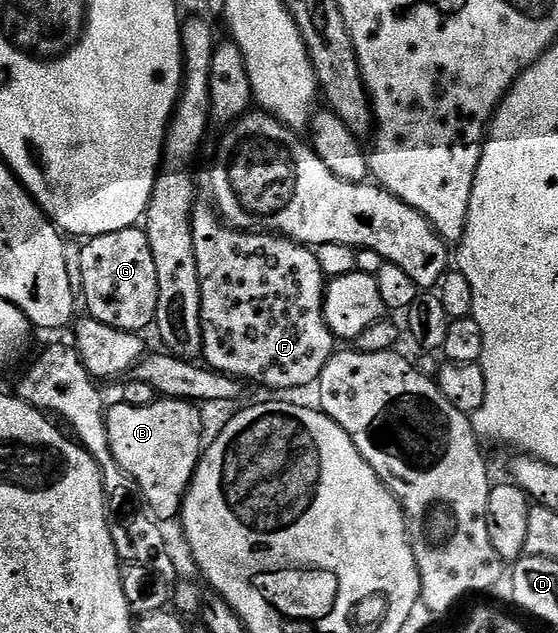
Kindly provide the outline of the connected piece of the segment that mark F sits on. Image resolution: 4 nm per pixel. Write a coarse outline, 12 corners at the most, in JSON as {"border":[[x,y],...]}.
{"border":[[192,212],[203,361],[272,390],[338,349],[315,249]]}

